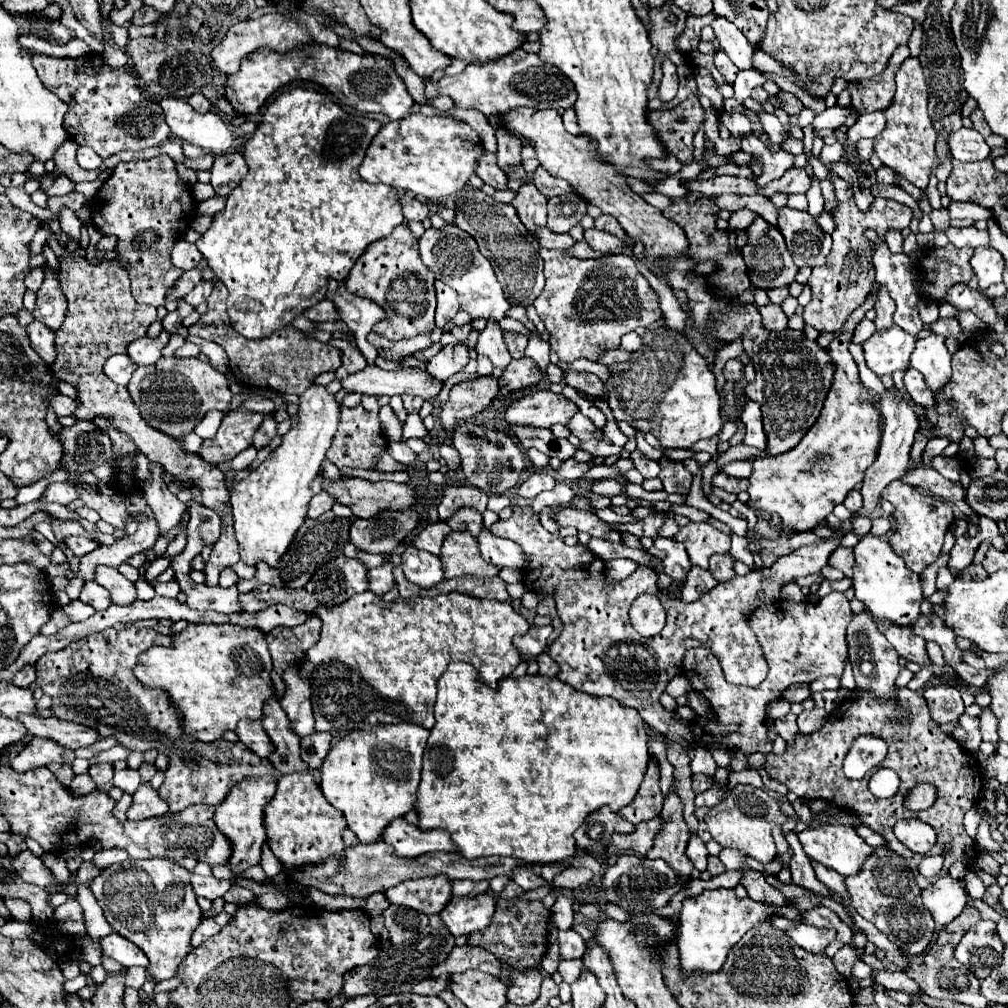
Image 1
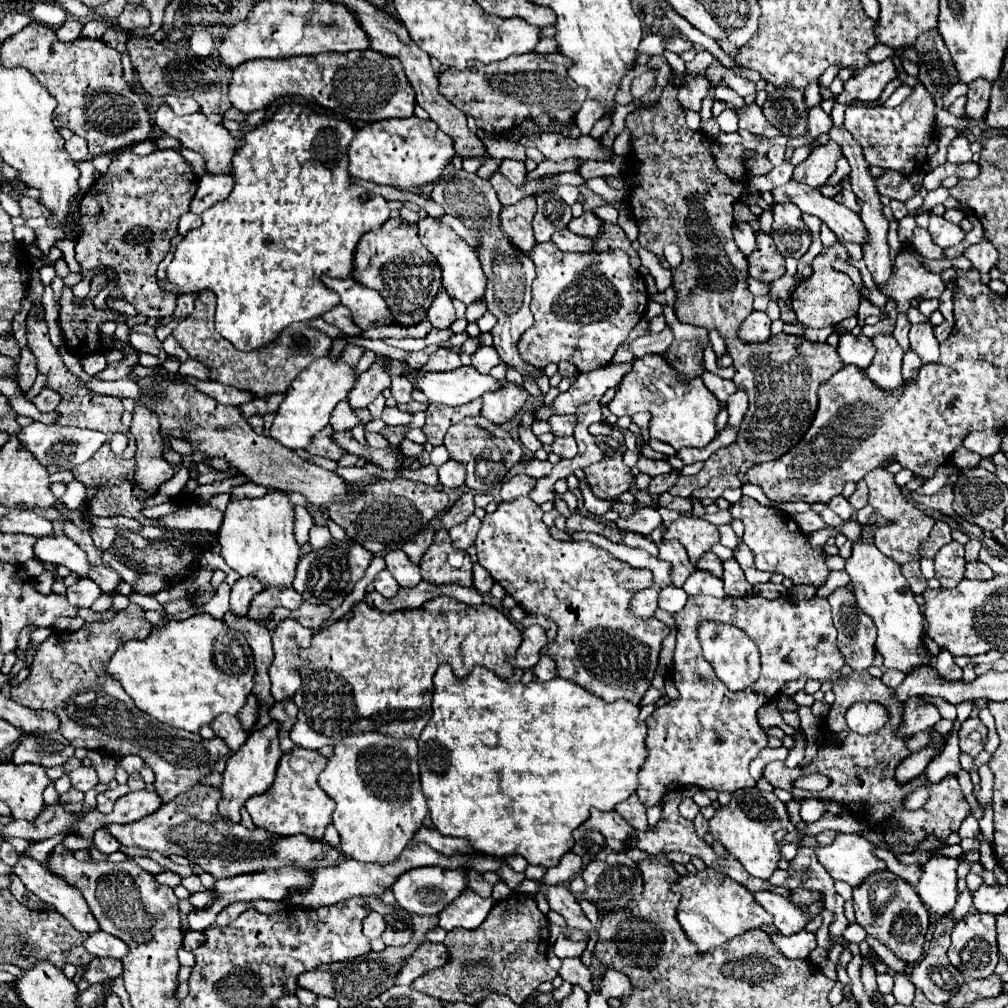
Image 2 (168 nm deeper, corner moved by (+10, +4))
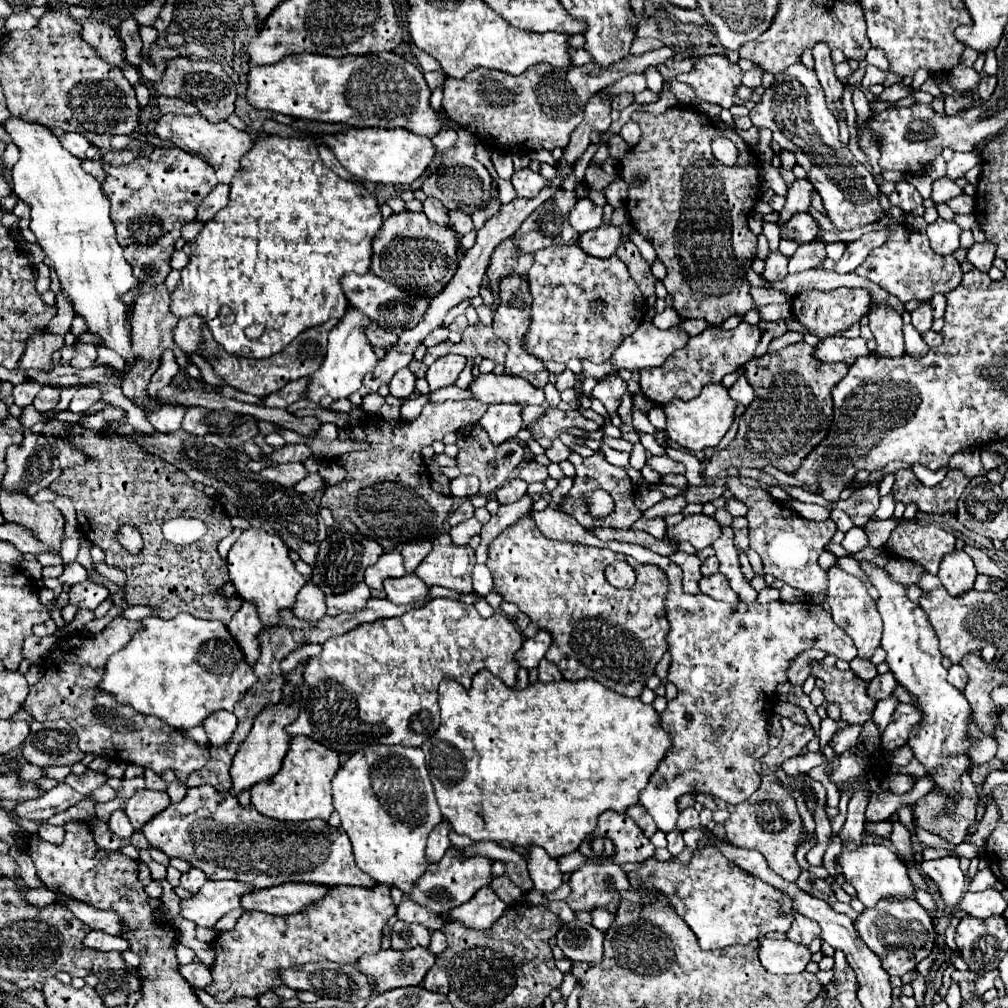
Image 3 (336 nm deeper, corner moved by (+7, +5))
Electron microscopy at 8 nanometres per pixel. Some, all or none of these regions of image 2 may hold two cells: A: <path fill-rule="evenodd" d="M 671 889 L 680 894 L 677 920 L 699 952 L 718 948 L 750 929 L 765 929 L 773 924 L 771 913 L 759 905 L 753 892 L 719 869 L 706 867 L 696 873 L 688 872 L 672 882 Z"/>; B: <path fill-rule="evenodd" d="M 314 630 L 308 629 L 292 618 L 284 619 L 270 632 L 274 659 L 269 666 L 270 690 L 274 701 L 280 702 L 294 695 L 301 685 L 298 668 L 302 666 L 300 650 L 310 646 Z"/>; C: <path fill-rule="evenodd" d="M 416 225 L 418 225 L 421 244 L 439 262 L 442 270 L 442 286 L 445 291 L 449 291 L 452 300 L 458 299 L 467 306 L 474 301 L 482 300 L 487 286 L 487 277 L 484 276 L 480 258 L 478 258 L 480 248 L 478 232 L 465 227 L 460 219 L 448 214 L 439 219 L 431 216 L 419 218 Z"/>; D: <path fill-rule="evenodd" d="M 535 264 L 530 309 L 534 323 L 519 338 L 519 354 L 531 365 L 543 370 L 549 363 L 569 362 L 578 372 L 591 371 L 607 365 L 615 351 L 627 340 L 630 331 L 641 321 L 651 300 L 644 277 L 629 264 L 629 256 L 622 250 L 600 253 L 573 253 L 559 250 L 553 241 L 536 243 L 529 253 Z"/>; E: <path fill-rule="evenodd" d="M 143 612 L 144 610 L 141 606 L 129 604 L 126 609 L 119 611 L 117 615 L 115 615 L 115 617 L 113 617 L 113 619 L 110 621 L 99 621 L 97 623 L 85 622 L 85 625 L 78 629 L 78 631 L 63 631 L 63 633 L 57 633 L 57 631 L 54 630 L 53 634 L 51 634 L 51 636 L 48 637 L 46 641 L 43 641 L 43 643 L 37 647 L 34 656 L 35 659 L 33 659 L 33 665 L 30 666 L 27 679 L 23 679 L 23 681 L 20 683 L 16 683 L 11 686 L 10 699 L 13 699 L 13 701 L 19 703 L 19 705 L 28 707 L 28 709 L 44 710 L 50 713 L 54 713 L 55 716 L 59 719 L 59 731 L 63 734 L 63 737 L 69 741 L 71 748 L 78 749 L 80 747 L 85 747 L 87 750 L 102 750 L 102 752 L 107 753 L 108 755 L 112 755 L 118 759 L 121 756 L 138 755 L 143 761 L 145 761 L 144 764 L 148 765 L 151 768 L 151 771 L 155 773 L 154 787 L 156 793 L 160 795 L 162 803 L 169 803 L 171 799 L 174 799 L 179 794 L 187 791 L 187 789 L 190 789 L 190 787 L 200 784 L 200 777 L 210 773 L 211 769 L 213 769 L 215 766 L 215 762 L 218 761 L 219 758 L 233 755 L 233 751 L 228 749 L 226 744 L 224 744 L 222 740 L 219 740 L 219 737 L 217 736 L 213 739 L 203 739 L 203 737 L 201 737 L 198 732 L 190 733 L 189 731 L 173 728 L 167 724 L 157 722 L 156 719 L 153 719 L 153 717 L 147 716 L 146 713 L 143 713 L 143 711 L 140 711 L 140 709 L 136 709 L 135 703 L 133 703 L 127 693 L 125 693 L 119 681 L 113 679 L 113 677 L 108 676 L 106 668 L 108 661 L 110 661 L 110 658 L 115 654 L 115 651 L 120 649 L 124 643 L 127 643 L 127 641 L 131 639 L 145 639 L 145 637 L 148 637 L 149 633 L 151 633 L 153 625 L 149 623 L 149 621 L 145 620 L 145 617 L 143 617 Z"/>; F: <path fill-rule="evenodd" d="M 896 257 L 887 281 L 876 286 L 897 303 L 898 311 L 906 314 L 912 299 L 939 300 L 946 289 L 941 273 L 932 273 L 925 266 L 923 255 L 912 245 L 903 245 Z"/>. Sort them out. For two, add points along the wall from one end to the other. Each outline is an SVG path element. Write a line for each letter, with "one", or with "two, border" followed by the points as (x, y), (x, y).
A: one
B: one
C: two, border (440, 218), (441, 221), (448, 224), (477, 252)
D: one
E: one
F: one

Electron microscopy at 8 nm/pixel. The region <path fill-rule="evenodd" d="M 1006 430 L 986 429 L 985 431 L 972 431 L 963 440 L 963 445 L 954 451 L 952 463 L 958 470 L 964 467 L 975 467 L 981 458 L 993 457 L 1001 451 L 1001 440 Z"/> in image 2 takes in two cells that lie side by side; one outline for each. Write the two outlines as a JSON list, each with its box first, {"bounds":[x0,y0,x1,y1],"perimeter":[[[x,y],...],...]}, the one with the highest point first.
[{"bounds":[962,429,1006,458],"perimeter":[[[986,429],[985,431],[972,431],[963,440],[962,447],[976,453],[980,458],[993,457],[1001,451],[1001,440],[1006,430]]]},{"bounds":[952,447,981,470],"perimeter":[[[959,447],[954,451],[952,456],[952,463],[958,468],[958,470],[963,469],[964,467],[975,467],[979,461],[981,461],[980,456],[977,456],[976,453],[965,449],[965,447]]]}]

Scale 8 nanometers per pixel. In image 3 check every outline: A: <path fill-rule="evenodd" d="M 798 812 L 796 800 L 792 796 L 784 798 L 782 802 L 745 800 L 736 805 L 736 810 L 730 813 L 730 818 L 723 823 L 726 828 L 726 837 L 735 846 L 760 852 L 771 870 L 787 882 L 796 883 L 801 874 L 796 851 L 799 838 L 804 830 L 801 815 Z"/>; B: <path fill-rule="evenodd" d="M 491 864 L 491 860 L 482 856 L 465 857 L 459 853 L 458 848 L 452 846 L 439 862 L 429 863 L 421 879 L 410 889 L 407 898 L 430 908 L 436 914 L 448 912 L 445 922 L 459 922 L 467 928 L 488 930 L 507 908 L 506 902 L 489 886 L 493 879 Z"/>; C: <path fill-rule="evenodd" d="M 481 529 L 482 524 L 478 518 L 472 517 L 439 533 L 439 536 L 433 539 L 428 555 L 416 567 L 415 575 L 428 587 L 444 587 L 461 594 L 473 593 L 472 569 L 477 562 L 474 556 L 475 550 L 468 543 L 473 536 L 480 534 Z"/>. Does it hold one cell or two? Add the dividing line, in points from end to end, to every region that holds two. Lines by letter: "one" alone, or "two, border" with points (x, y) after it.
A: one
B: two, border (488, 885), (480, 887), (466, 901), (448, 912)
C: two, border (447, 530), (453, 541), (467, 545)

